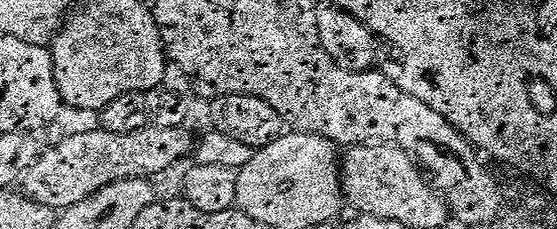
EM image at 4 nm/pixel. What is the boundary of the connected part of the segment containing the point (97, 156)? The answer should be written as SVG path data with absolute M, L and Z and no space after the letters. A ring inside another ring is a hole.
M149 124L135 132L114 133L92 128L71 134L56 146L48 145L42 156L26 170L21 179L22 193L37 200L37 204L45 204L45 208L62 212L114 182L134 178L158 179L158 174L173 169L186 158L188 161L187 129L186 125L157 128Z

